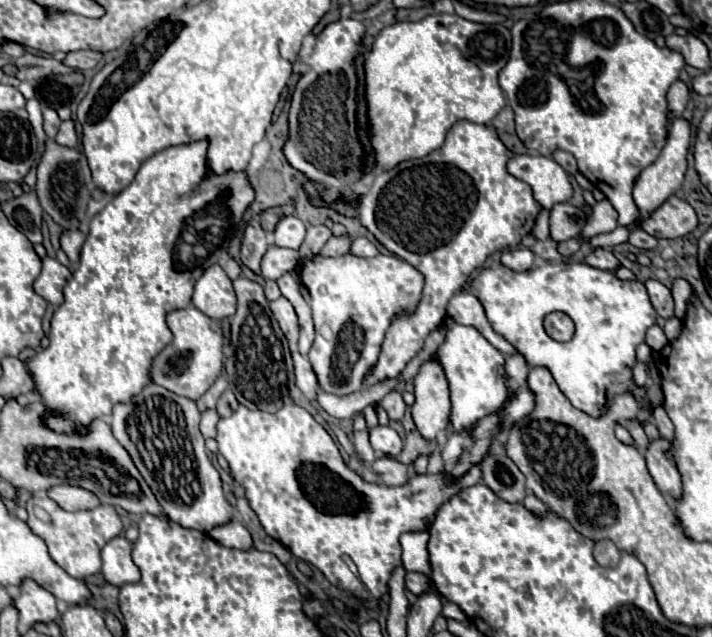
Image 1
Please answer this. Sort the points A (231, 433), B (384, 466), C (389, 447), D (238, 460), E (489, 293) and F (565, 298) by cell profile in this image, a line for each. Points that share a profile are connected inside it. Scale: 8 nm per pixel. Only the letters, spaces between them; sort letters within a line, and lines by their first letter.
A D
B
C
E F

